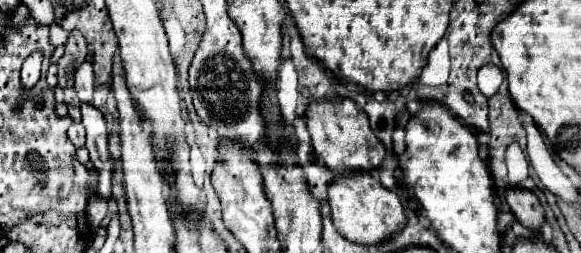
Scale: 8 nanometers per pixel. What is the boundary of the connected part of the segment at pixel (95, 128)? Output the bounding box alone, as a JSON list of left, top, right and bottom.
[81,103,113,197]

